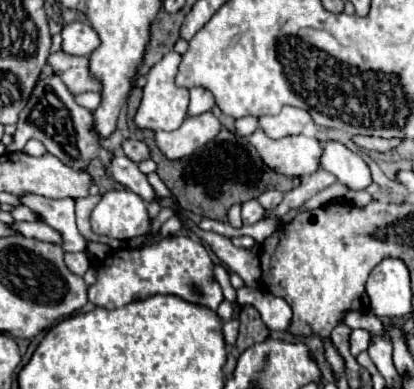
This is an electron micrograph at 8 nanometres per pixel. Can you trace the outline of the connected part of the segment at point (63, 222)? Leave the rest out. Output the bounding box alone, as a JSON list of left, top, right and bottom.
[19,194,85,252]

